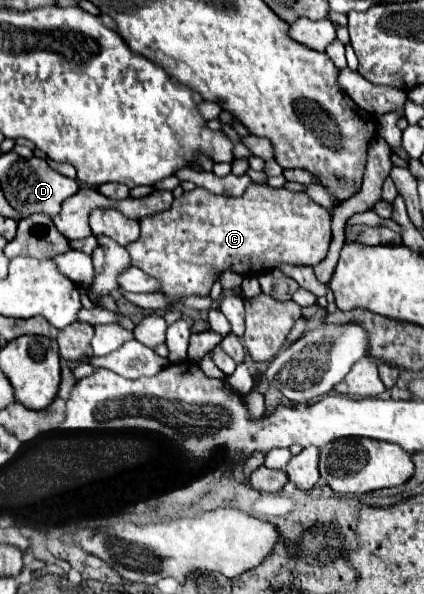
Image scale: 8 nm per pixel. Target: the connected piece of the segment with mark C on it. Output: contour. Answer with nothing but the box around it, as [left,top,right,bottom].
[126,183,332,297]

